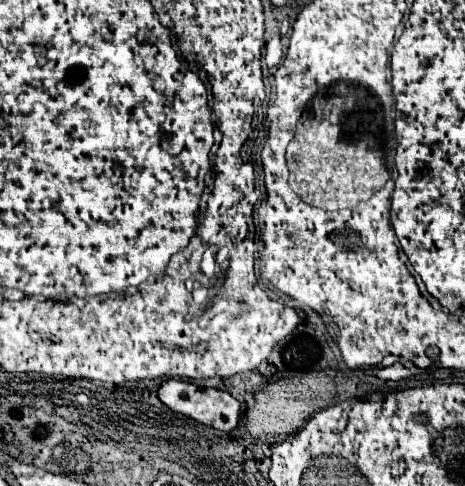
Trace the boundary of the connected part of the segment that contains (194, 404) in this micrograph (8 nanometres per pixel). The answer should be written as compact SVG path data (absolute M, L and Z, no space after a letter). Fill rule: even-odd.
M166 379L162 381L162 385L158 387L158 399L168 405L172 411L182 413L202 425L210 425L214 429L220 431L232 431L238 425L238 417L240 417L240 403L228 393L228 391L220 391L220 389L210 389L210 387L198 387L190 381L174 381L174 379Z

